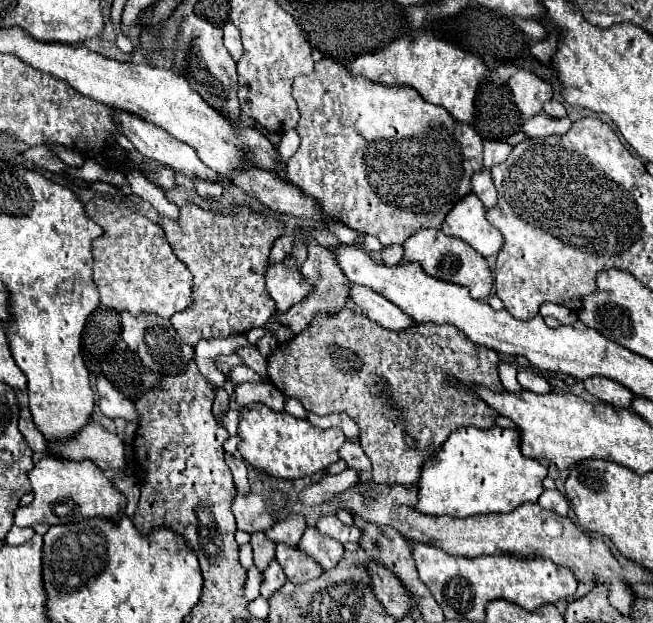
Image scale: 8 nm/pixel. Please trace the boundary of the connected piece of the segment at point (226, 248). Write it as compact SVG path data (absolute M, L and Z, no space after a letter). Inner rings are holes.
M186 202L176 220L160 216L158 224L178 260L194 276L192 306L170 318L182 342L196 346L202 338L228 338L252 328L264 328L268 318L276 312L264 288L264 272L274 240L286 234L286 224L280 218L260 214L248 206L228 206L220 212L212 212L202 210L194 202Z

